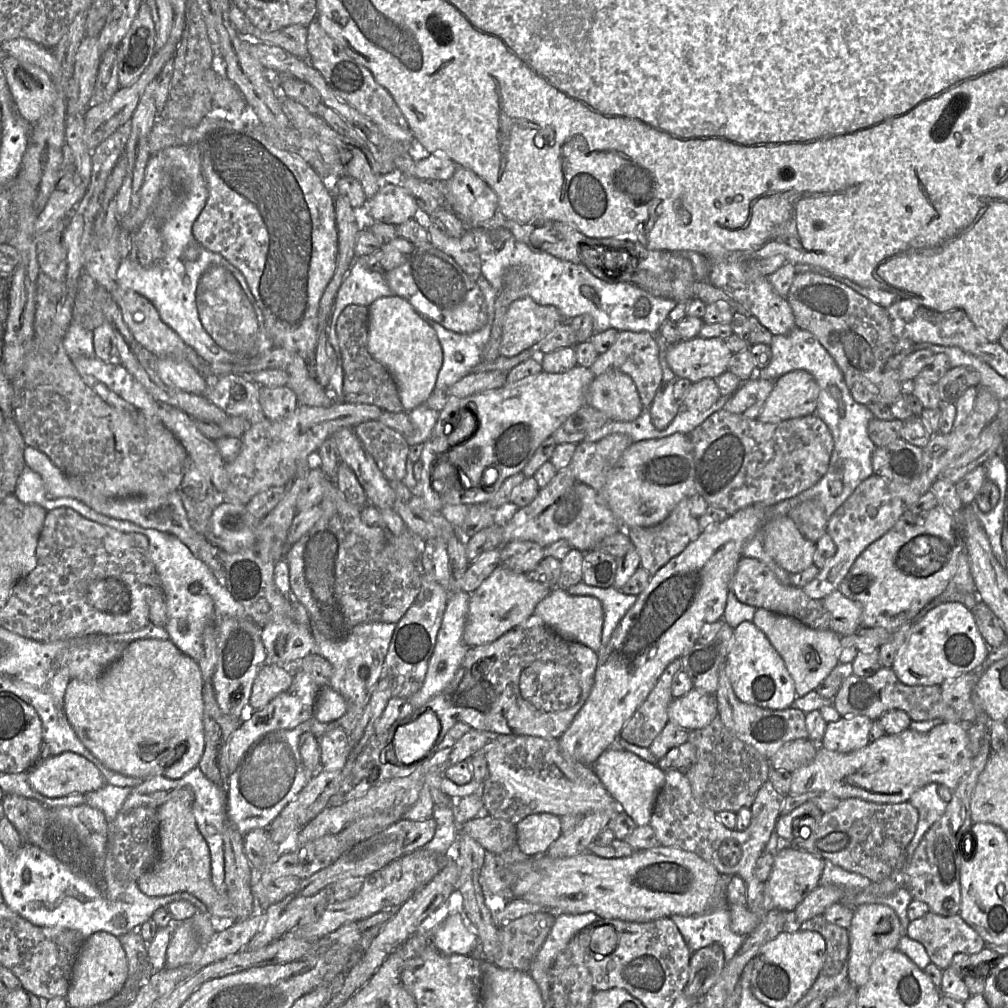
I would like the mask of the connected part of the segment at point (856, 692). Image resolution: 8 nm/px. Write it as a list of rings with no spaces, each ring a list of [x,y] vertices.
[[[881,667],[870,677],[861,677],[849,673],[833,698],[832,705],[841,717],[866,716],[877,721],[888,711],[902,710],[907,713],[912,721],[940,719],[944,722],[959,724],[967,731],[972,724],[962,721],[955,711],[944,702],[940,686],[906,685],[897,678],[891,668],[885,667]]]

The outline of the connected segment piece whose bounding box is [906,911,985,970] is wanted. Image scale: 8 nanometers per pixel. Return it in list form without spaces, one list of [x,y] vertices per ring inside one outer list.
[[[928,911],[921,917],[911,920],[907,926],[906,934],[909,938],[920,942],[930,958],[930,961],[941,970],[951,965],[952,959],[957,953],[971,955],[984,948],[985,941],[969,926],[959,913],[943,916]]]

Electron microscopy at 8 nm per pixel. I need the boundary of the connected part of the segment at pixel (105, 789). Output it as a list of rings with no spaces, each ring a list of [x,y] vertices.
[[[107,783],[102,788],[85,793],[85,804],[100,810],[110,824],[117,817],[131,792],[131,787],[119,787]]]

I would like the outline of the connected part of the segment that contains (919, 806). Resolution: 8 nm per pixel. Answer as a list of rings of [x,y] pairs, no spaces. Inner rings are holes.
[[[930,783],[914,792],[909,801],[918,811],[918,823],[906,849],[906,863],[911,859],[926,831],[944,814],[947,802],[938,794],[938,784]]]

